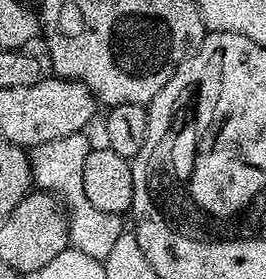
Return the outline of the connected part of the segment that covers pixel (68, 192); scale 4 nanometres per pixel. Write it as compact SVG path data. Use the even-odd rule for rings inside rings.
M85 131L73 132L29 149L30 179L41 191L49 192L62 201L70 218L69 247L80 250L80 254L88 254L88 258L103 261L112 251L116 238L120 238L124 220L122 216L96 210L84 194L84 158L88 158L92 147L92 141L86 135Z

